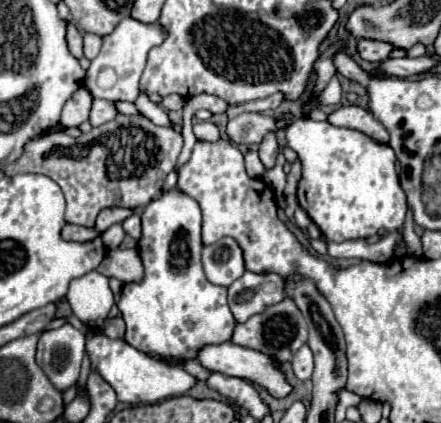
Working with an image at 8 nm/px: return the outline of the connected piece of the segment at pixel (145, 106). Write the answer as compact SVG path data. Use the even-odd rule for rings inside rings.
M141 93L141 95L139 95L139 99L135 101L135 105L137 105L137 109L141 111L141 115L145 115L145 117L147 117L149 121L153 121L155 125L161 125L161 127L175 127L175 125L173 125L173 121L169 119L167 111L165 111L163 107L159 107L159 105L151 103L151 101L149 101L149 97L147 97L145 93Z

